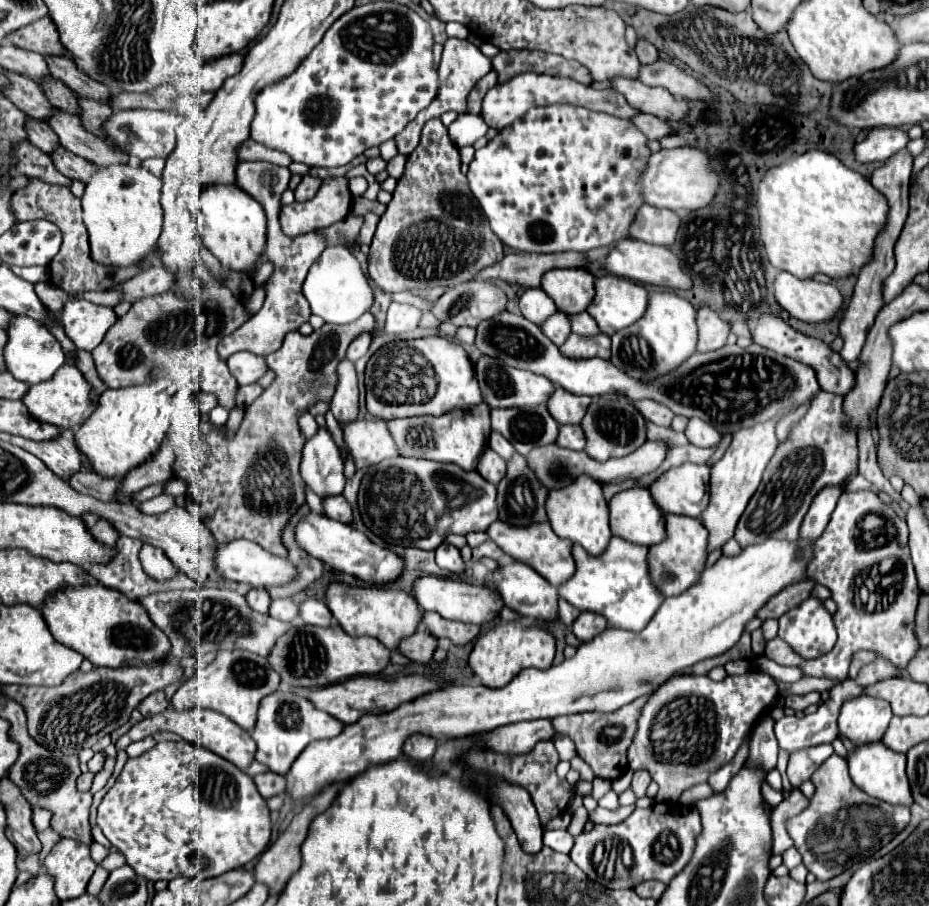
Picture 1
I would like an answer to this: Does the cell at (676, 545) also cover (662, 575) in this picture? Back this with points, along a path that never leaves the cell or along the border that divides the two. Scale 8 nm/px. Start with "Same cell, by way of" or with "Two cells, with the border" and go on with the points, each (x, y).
Same cell, by way of (666, 559)

